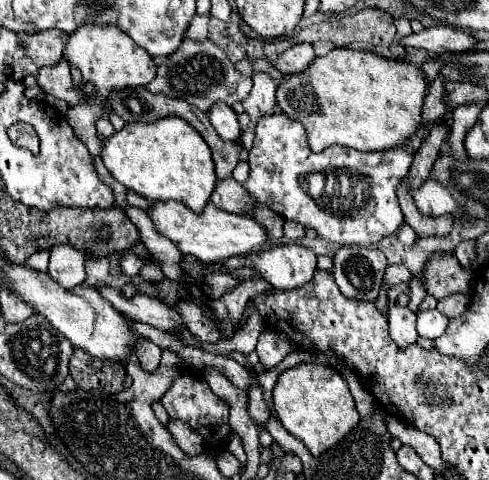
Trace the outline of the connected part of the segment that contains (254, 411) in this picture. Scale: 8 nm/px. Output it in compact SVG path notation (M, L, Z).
M251 389L251 391L249 391L249 415L251 415L259 425L263 425L263 423L269 419L269 415L271 415L271 411L269 411L267 405L265 405L263 393L261 393L259 389Z

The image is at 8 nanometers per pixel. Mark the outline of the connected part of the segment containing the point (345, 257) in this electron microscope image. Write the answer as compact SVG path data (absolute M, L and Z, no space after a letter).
M349 245L333 255L333 277L339 291L351 299L373 301L387 269L387 257L379 249Z

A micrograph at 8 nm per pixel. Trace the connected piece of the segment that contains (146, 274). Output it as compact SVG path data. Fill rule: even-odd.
M154 264L144 265L139 273L146 281L160 282L164 279L161 267Z

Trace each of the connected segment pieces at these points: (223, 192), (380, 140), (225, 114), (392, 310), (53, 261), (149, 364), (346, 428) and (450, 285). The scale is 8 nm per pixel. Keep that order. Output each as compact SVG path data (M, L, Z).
M227 177L217 183L211 195L211 203L223 211L243 213L243 215L249 215L253 209L253 199L247 195L243 185L237 183L233 177Z
M333 49L325 57L315 57L313 65L303 73L289 75L277 89L277 105L303 123L309 147L315 153L331 145L385 151L405 147L421 127L427 87L425 73L407 61L353 49Z
M215 103L209 111L209 121L223 141L237 141L241 137L241 127L235 111L225 103Z
M403 305L389 307L389 333L399 347L407 347L417 341L417 313Z
M57 245L51 249L49 275L65 289L73 289L85 281L85 255L71 245Z
M137 339L135 353L137 353L137 359L139 359L143 371L153 373L157 369L159 359L161 359L161 347L157 347L155 343L151 343L147 339Z
M299 363L297 367L283 371L273 389L273 405L285 429L293 437L301 439L313 457L319 457L337 445L337 441L343 441L359 423L359 413L349 393L347 381L335 369L323 365Z
M437 251L421 271L423 287L435 299L451 293L471 293L473 273L465 271L451 251Z

